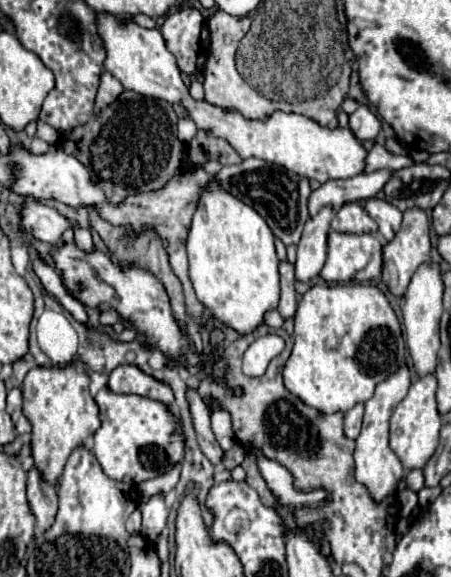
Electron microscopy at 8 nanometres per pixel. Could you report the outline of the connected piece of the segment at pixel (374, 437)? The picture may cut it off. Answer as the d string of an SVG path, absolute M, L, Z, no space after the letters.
M402 365L398 369L398 373L392 373L386 381L378 383L372 399L366 401L366 413L364 413L362 431L356 439L354 461L356 461L356 479L368 487L374 501L382 501L386 495L394 493L400 477L404 475L404 467L398 461L398 455L390 449L388 419L390 419L394 407L398 405L398 401L402 401L402 397L406 397L408 389L410 389L410 371L406 365Z

